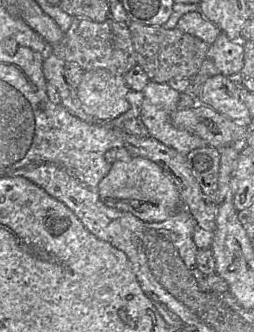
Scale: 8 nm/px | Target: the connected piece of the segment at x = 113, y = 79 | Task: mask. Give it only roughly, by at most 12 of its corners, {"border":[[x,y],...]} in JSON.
{"border":[[90,70],[77,97],[107,122],[129,110],[123,76]]}

